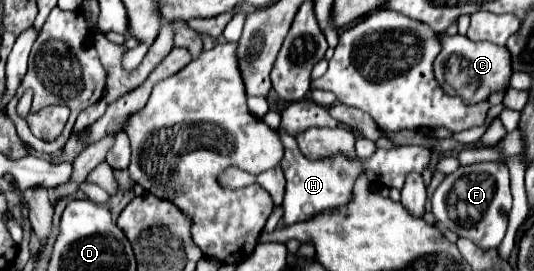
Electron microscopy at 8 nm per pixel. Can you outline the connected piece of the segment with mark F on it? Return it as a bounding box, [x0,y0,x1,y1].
[432,163,512,249]

